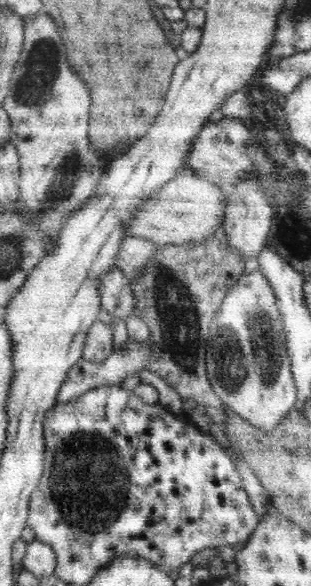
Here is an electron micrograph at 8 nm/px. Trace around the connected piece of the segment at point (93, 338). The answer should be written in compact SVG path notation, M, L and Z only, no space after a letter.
M97 320L87 332L82 358L93 364L98 364L113 351L114 326Z

